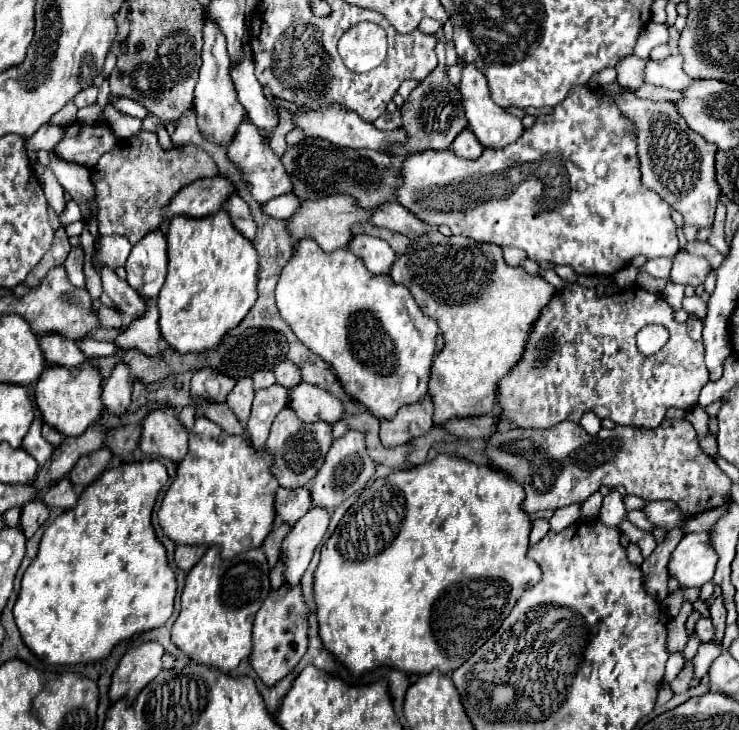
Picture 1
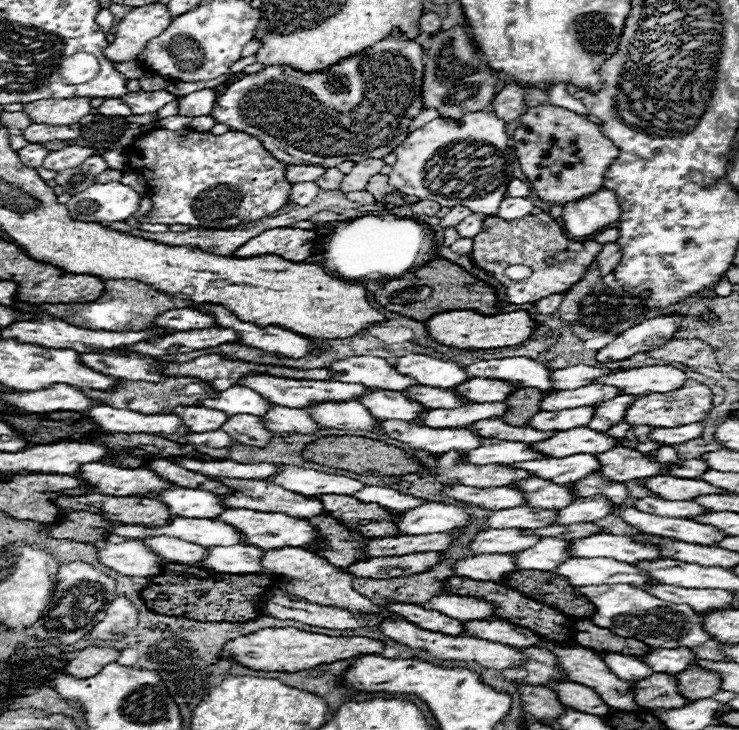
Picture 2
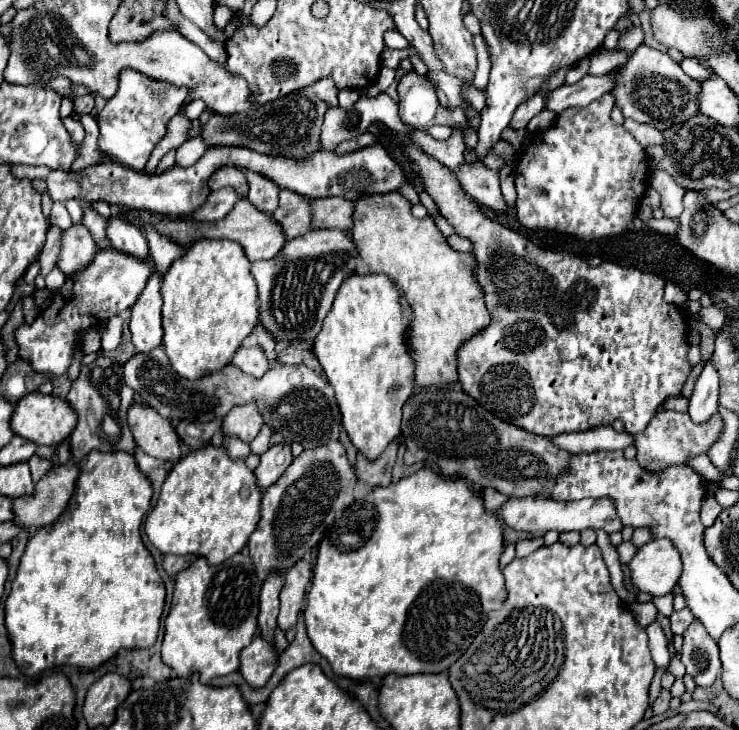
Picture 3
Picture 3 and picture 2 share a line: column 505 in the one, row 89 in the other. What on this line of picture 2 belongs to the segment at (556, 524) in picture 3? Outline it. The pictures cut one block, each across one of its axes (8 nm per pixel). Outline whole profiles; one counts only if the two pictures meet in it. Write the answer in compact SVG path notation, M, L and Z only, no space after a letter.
M510 82L504 86L504 90L494 98L492 110L498 114L498 118L504 118L504 122L512 122L524 114L524 88L516 82Z

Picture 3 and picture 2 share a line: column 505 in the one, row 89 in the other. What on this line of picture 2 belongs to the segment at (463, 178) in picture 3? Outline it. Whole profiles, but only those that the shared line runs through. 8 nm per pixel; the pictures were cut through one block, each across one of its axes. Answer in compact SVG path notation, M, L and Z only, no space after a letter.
M204 88L178 98L178 114L182 116L206 116L212 114L212 106L216 100L216 92L212 88Z

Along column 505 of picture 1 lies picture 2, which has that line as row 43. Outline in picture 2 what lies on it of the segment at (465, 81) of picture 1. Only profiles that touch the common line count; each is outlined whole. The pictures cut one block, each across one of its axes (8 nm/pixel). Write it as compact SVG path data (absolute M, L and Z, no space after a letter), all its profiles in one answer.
M148 4L140 8L132 8L116 26L114 42L104 48L104 56L112 62L130 62L136 60L140 50L168 28L172 22L164 4Z

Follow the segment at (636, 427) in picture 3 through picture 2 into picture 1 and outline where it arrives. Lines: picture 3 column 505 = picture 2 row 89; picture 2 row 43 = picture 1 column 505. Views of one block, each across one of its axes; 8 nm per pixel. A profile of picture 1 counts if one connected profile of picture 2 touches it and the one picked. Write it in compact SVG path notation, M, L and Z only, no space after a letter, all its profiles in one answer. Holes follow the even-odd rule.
M570 284L570 288L562 294L556 294L556 298L542 310L538 322L534 324L534 330L528 338L528 344L526 344L526 354L524 358L518 362L518 366L508 374L504 376L504 380L500 380L498 384L498 408L500 408L500 414L506 416L508 420L512 420L516 426L520 428L552 428L554 424L560 424L564 420L572 420L572 422L580 422L582 414L584 412L594 412L598 418L610 418L614 424L622 424L622 426L640 426L640 428L656 428L662 420L664 420L664 414L668 408L682 408L682 410L690 410L698 404L698 394L702 390L702 386L708 382L708 370L704 366L704 344L702 342L694 342L688 332L686 332L686 324L678 324L674 320L674 310L666 304L666 300L660 296L660 294L650 294L638 286L632 286L616 296L596 296L596 290L592 288L584 288L584 286L578 286L578 284ZM628 322L652 322L652 324L662 324L668 332L670 332L670 338L668 342L664 344L664 348L660 348L656 354L652 354L652 360L650 358L644 358L638 348L636 348L636 324L628 324Z

